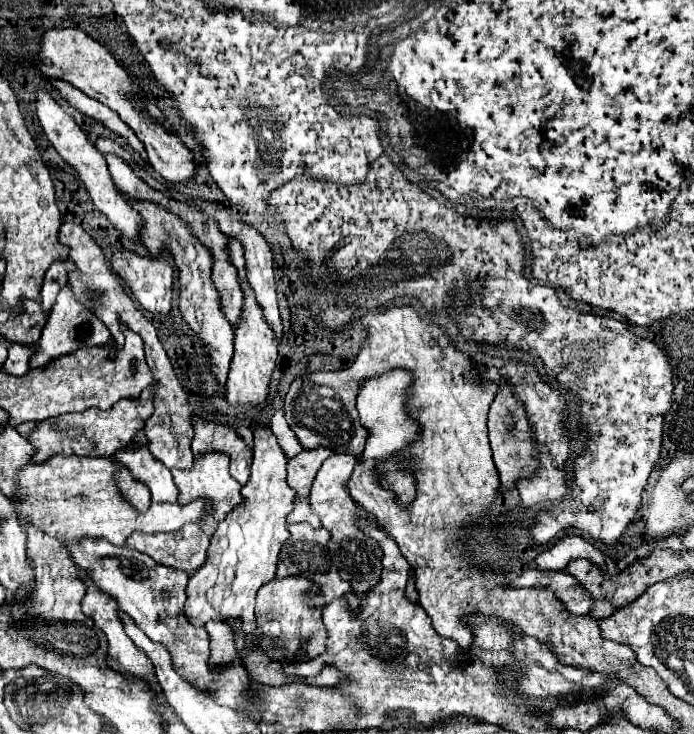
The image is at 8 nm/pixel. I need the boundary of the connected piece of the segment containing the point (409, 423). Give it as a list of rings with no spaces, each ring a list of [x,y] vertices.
[[[403,368],[391,370],[389,374],[363,382],[361,392],[357,396],[357,410],[361,416],[361,424],[367,426],[367,430],[369,430],[363,460],[371,460],[371,458],[393,460],[393,454],[397,450],[403,450],[409,442],[413,442],[417,438],[417,422],[411,420],[405,410],[409,386],[411,386],[411,378],[409,378],[409,372]]]

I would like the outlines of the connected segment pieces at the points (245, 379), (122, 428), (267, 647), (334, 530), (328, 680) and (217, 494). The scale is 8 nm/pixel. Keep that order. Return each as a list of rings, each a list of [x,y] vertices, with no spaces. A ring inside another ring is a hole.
[[[229,238],[229,258],[239,270],[241,288],[245,294],[245,304],[243,304],[241,322],[235,330],[235,354],[231,360],[231,370],[229,370],[229,380],[227,380],[227,402],[231,406],[261,408],[267,404],[267,398],[269,398],[269,382],[271,382],[271,374],[273,374],[275,364],[277,364],[277,340],[273,336],[271,326],[263,318],[263,312],[255,300],[251,286],[247,284],[243,246],[235,238]]]
[[[145,390],[137,400],[121,400],[105,412],[91,408],[81,414],[63,414],[63,416],[47,418],[47,420],[39,422],[27,434],[27,442],[35,446],[35,454],[31,458],[31,464],[47,462],[49,458],[53,458],[57,454],[109,458],[115,454],[117,446],[123,446],[125,440],[131,440],[131,436],[137,432],[137,428],[145,426],[145,422],[151,414],[153,414],[153,398],[151,398],[151,392]]]
[[[283,578],[283,580],[271,580],[269,584],[261,586],[257,592],[257,606],[255,616],[257,624],[261,628],[261,650],[273,658],[281,660],[287,654],[299,654],[299,660],[315,658],[325,650],[327,630],[321,620],[325,600],[321,596],[321,590],[317,584],[305,580],[305,578]]]
[[[333,454],[329,460],[325,460],[311,486],[309,502],[311,510],[321,518],[321,526],[331,534],[329,540],[331,562],[337,566],[341,578],[345,578],[351,584],[353,592],[361,598],[361,594],[373,590],[373,586],[377,586],[377,578],[381,578],[381,546],[377,546],[373,538],[369,538],[363,530],[359,530],[355,502],[345,490],[345,482],[349,480],[353,466],[355,458],[351,454]]]
[[[325,668],[325,670],[323,670],[319,676],[309,678],[307,682],[309,682],[309,684],[313,684],[313,686],[333,686],[333,684],[337,684],[341,678],[343,678],[343,674],[341,674],[339,670]]]
[[[205,454],[205,456],[199,456],[195,458],[195,466],[193,470],[171,470],[173,472],[173,480],[179,488],[179,504],[185,506],[193,500],[205,500],[205,512],[203,514],[203,530],[207,536],[213,534],[213,530],[217,530],[219,522],[225,520],[225,516],[241,506],[245,500],[241,496],[241,486],[239,482],[229,474],[229,458],[225,454]],[[213,512],[213,514],[209,514]]]

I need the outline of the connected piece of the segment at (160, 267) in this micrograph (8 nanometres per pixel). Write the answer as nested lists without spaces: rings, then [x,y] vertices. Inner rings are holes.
[[[125,248],[117,250],[111,258],[111,266],[115,274],[131,288],[139,306],[151,314],[169,314],[171,296],[173,296],[173,268],[165,258],[143,258]]]

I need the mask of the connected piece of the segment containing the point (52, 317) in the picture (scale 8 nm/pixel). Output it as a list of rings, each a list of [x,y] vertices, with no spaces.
[[[65,286],[59,296],[57,302],[47,318],[47,324],[41,332],[41,340],[35,344],[35,354],[29,360],[29,368],[37,370],[37,368],[45,368],[49,362],[53,362],[53,358],[65,356],[65,354],[73,354],[79,348],[93,348],[93,346],[105,346],[109,340],[109,328],[81,302],[75,300],[71,286]]]

